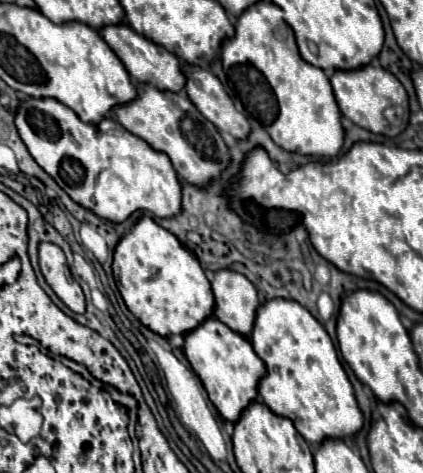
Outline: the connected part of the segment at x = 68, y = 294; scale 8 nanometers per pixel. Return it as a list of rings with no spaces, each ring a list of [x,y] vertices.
[[[40,242],[38,244],[38,262],[40,270],[48,282],[48,286],[56,292],[56,296],[78,314],[84,314],[86,302],[80,284],[72,278],[64,252],[52,244],[52,242]]]

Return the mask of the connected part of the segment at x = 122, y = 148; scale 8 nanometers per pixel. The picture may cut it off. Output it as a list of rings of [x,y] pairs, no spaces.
[[[32,98],[20,104],[16,114],[16,126],[18,126],[20,138],[24,140],[28,152],[40,164],[40,168],[44,168],[74,202],[92,210],[96,216],[106,218],[114,224],[120,224],[136,210],[146,210],[158,218],[172,218],[180,214],[182,184],[176,176],[176,170],[172,168],[170,158],[150,148],[142,138],[124,130],[116,120],[104,118],[96,130],[96,126],[82,122],[74,114],[74,110],[70,110],[62,102],[52,98],[46,98],[46,100]]]

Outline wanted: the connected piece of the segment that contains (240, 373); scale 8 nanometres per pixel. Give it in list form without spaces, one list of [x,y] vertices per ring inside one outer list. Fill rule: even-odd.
[[[208,318],[204,324],[186,334],[184,354],[192,370],[202,380],[208,398],[212,400],[212,404],[224,420],[234,424],[240,418],[242,410],[258,398],[258,382],[262,376],[266,376],[266,366],[254,354],[250,342],[244,336],[230,330],[218,318]]]

